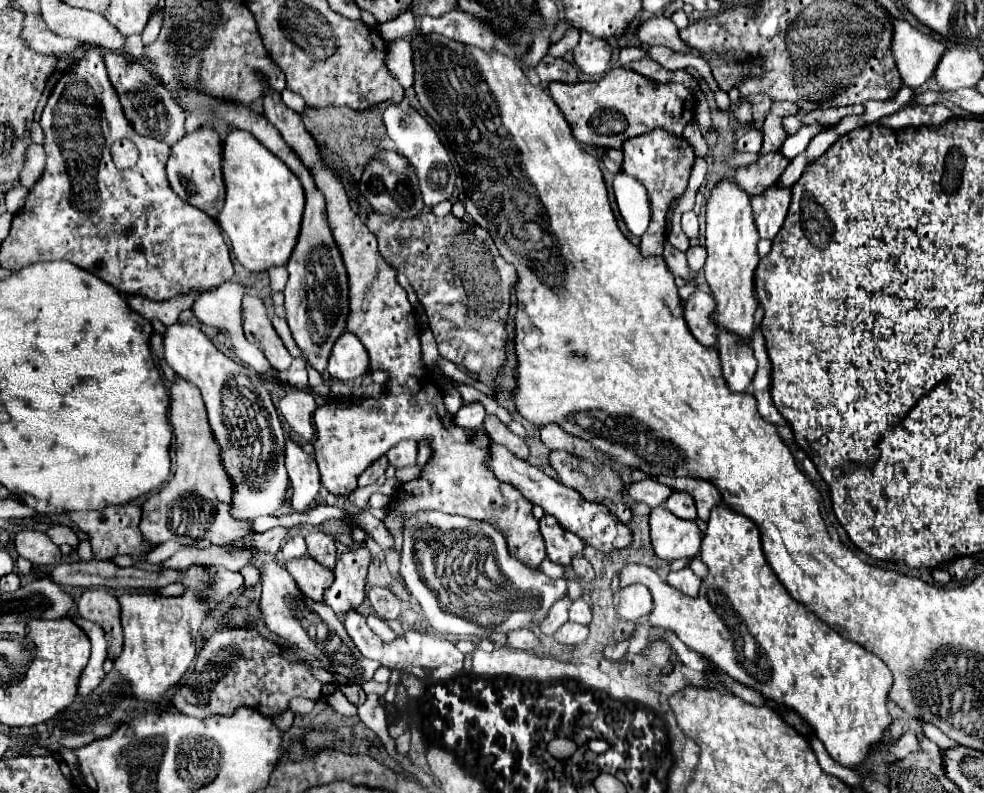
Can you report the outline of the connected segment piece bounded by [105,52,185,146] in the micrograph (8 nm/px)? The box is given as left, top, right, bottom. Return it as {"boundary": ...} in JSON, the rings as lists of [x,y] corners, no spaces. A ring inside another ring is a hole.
{"boundary":[[[105,52],[105,68],[113,88],[119,94],[123,112],[131,122],[133,130],[141,136],[149,136],[155,140],[163,140],[173,146],[185,134],[185,98],[173,96],[165,86],[149,76],[149,72],[141,64],[133,64],[127,56],[117,52]]]}

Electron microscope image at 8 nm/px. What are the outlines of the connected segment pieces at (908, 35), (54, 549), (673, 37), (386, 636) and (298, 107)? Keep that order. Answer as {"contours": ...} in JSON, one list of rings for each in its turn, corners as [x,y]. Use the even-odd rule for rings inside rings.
{"contours":[[[[893,20],[893,26],[893,56],[899,64],[903,84],[919,88],[935,76],[937,64],[947,46],[929,34],[919,32],[909,22]]],[[[21,530],[21,532],[17,532],[13,544],[15,544],[17,554],[21,558],[27,558],[37,568],[43,568],[47,564],[61,560],[59,546],[55,546],[45,532]]],[[[651,16],[643,22],[639,22],[635,28],[631,26],[631,32],[635,34],[635,38],[639,42],[643,42],[643,46],[667,46],[671,50],[679,50],[679,52],[687,52],[685,42],[679,38],[679,30],[677,26],[663,16]]],[[[370,615],[367,617],[366,621],[374,633],[383,640],[389,642],[395,639],[396,634],[388,627],[384,620],[375,615]]],[[[285,90],[281,96],[283,96],[283,102],[285,102],[285,106],[287,106],[287,108],[295,110],[299,116],[303,116],[303,114],[305,114],[307,104],[301,100],[301,96],[295,96],[295,94],[293,94],[293,92],[289,92],[289,90]]]]}

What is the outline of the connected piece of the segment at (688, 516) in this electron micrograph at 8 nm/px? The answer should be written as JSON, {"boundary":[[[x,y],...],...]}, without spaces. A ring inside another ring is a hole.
{"boundary":[[[673,492],[673,496],[669,496],[669,500],[665,502],[665,506],[667,506],[669,512],[673,512],[675,516],[679,516],[683,520],[695,520],[697,518],[695,502],[685,492]]]}

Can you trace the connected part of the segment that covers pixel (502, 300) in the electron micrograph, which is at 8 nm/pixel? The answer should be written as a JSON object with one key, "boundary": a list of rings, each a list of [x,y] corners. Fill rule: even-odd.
{"boundary":[[[373,212],[367,218],[367,226],[377,236],[379,254],[383,260],[389,262],[397,272],[403,272],[413,286],[421,306],[427,312],[429,328],[437,340],[439,354],[453,364],[463,366],[467,372],[473,372],[481,382],[491,384],[495,370],[505,360],[505,316],[509,310],[509,294],[517,280],[515,268],[501,258],[491,236],[483,228],[465,224],[451,214],[439,218],[431,212],[421,212],[409,220]]]}

